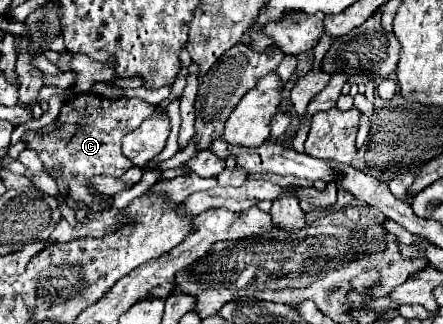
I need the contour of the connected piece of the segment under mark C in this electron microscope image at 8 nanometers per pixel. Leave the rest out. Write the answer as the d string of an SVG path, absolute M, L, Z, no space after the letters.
M77 94L63 104L53 132L39 134L39 130L27 130L21 140L27 148L37 152L47 170L55 170L57 166L61 168L61 178L69 192L69 182L73 178L87 184L93 176L123 176L133 164L121 154L121 138L151 114L153 106L139 98L109 100L97 94Z

